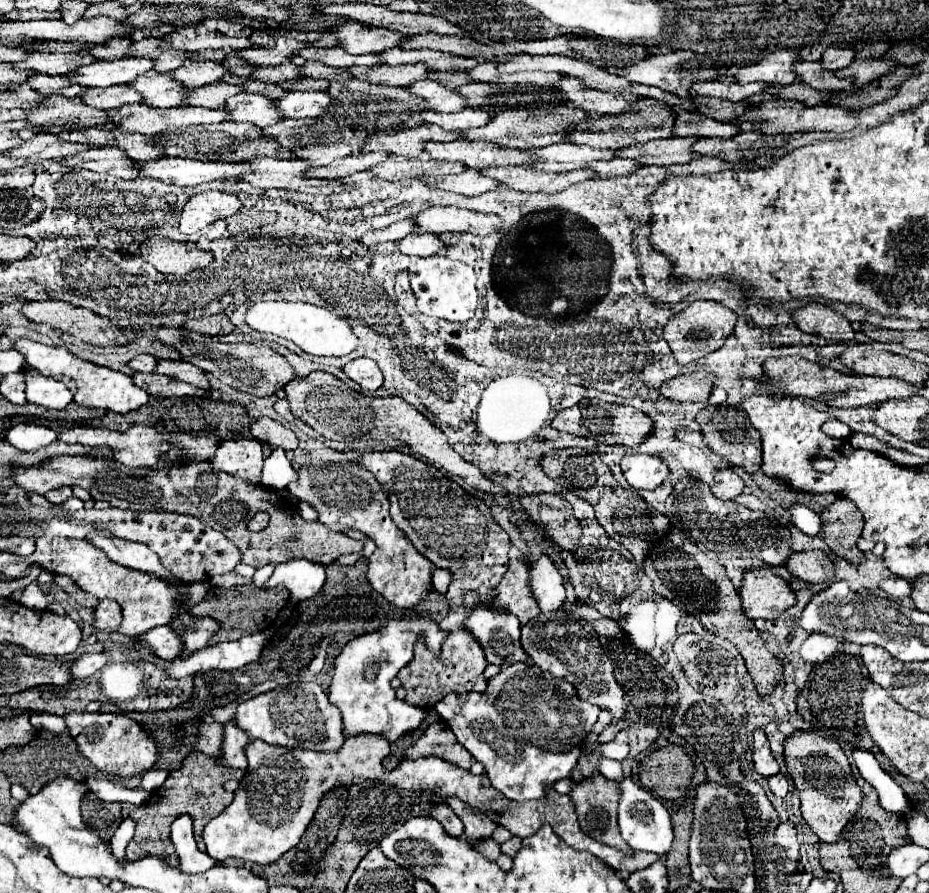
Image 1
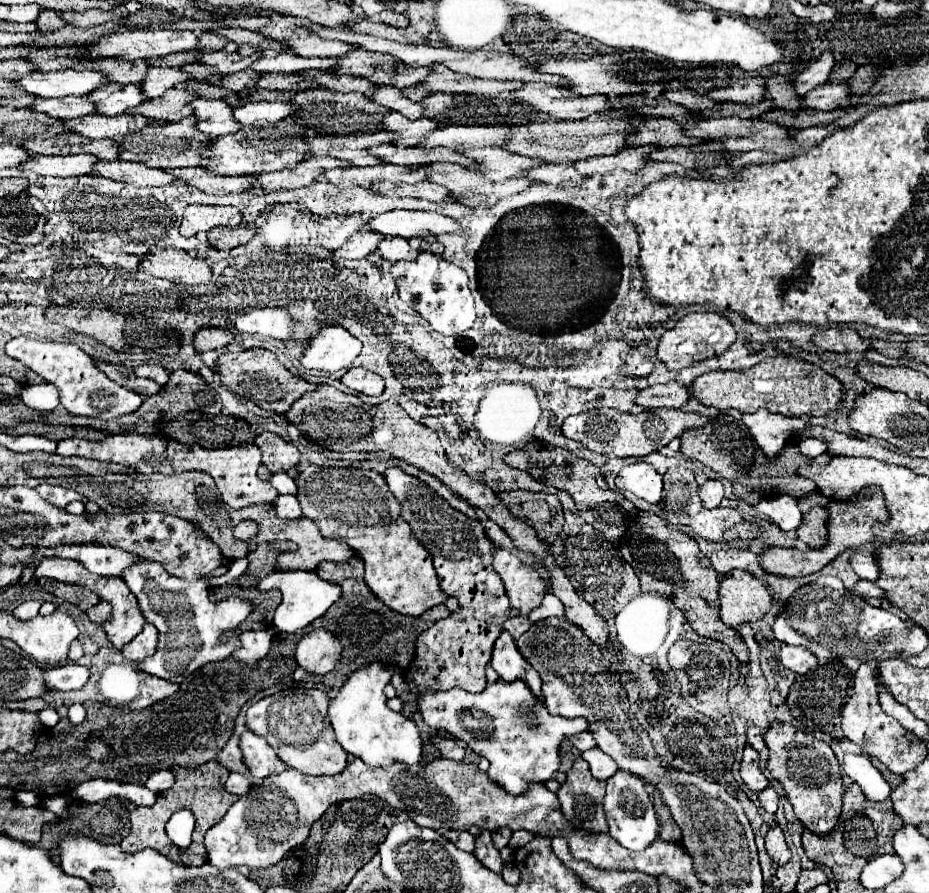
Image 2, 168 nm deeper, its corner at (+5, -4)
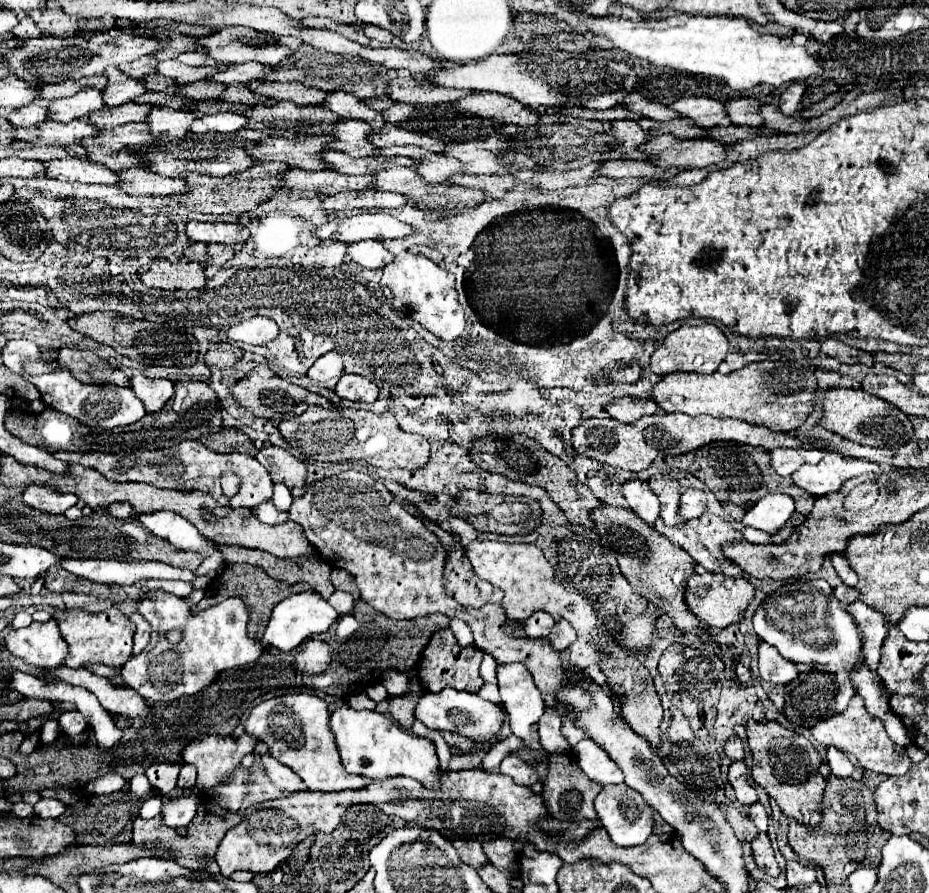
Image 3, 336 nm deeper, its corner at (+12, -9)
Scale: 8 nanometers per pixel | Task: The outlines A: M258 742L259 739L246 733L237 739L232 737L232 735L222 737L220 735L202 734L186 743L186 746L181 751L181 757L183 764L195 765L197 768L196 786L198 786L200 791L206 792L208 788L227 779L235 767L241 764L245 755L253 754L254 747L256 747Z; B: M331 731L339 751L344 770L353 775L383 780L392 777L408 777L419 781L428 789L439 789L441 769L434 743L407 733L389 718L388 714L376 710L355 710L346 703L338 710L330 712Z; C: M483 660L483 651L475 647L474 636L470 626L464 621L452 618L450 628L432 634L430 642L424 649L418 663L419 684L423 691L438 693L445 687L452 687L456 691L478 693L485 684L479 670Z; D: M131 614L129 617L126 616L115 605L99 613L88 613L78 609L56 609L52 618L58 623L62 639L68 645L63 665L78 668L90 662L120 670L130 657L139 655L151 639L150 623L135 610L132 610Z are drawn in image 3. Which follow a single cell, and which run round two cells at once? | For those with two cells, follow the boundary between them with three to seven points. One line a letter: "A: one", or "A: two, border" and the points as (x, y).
A: one
B: one
C: two, border (450, 628), (453, 637), (463, 647), (474, 647)
D: two, border (129, 617), (135, 627), (132, 637), (133, 654)

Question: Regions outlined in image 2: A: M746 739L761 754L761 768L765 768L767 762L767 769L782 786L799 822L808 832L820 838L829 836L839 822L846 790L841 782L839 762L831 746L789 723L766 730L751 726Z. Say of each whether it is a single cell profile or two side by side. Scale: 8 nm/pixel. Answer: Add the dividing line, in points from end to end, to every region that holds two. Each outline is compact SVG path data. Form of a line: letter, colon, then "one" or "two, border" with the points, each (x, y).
A: two, border (765, 730), (762, 733), (762, 737), (769, 752), (767, 761)

